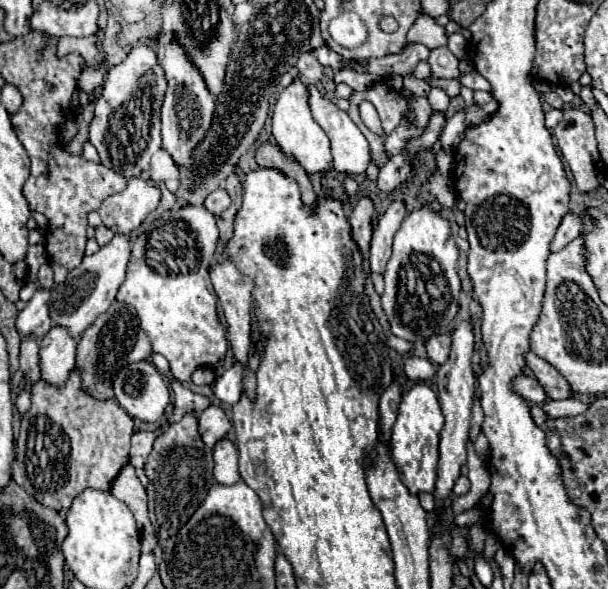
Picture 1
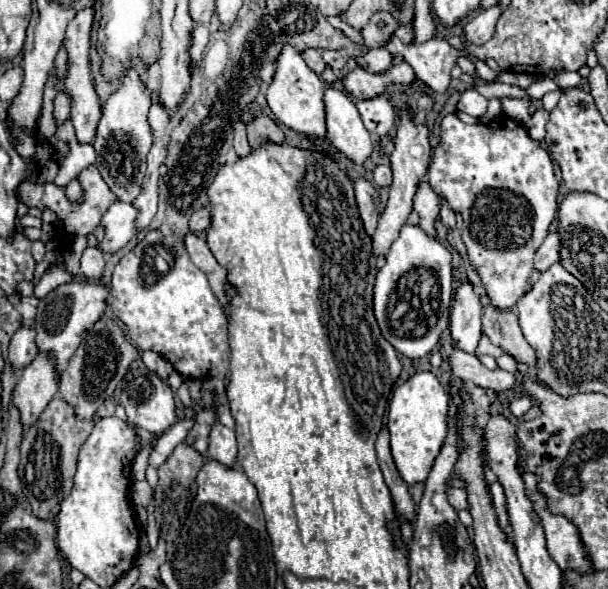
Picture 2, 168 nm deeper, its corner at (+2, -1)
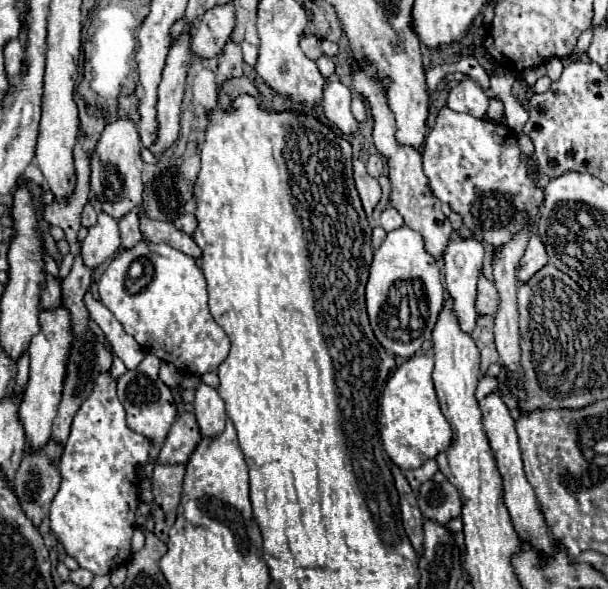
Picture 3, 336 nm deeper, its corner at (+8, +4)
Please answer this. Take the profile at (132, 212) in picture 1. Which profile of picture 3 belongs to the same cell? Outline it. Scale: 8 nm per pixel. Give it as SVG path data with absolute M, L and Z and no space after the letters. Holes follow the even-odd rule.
M101 211L97 225L89 229L89 235L81 245L85 265L89 267L101 265L105 259L113 257L119 251L119 247L121 247L119 221Z

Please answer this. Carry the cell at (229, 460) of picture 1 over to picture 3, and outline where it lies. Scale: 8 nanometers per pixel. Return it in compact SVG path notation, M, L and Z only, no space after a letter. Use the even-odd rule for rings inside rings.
M199 385L195 391L195 417L203 437L219 437L225 429L225 403L213 387Z

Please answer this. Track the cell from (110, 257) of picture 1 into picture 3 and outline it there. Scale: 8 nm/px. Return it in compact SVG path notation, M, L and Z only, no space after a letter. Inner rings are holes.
M65 303L45 309L39 307L39 327L41 331L33 335L29 345L29 357L31 357L31 373L29 381L23 393L21 403L21 421L27 435L27 443L41 447L51 437L51 423L57 415L57 405L61 401L61 387L65 381L65 363L69 357L69 347L73 341L73 321L69 309L65 309Z

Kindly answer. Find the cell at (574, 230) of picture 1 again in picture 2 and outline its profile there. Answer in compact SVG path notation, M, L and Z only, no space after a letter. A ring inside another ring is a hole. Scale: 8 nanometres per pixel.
M551 232L543 244L539 246L537 254L535 254L535 260L533 260L533 266L537 272L545 272L551 264L559 262L559 234Z

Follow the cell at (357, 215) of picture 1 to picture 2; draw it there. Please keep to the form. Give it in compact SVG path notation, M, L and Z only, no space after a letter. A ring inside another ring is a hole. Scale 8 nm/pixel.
M357 178L355 180L355 198L359 204L359 212L361 212L365 230L367 230L367 234L373 234L377 228L377 220L379 220L379 212L377 212L379 190L365 178Z

